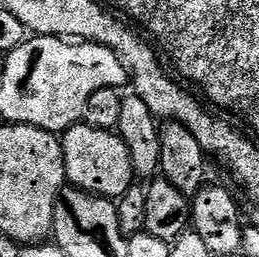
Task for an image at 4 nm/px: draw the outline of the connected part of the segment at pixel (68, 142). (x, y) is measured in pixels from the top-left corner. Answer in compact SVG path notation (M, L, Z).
M84 122L74 124L66 130L61 140L65 155L65 174L68 183L95 196L119 198L135 183L135 173L131 166L131 154L116 131L96 128Z

